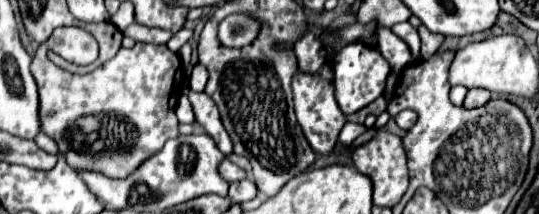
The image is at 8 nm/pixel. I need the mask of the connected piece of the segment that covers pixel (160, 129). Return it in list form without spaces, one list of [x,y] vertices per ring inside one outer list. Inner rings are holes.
[[[135,42],[133,48],[121,48],[121,50],[117,52],[115,58],[111,58],[109,62],[105,62],[103,66],[99,66],[95,72],[89,72],[89,74],[85,74],[85,76],[71,74],[71,72],[67,72],[67,70],[63,70],[63,68],[59,68],[59,66],[55,66],[55,64],[47,58],[45,48],[39,48],[39,50],[35,52],[35,56],[33,56],[31,72],[33,72],[33,76],[35,76],[35,80],[37,80],[37,86],[39,86],[41,130],[43,130],[45,134],[49,134],[49,136],[59,144],[59,150],[67,156],[67,164],[69,164],[71,168],[97,170],[97,172],[103,172],[103,174],[109,176],[109,178],[121,178],[121,176],[129,174],[129,170],[135,170],[145,158],[149,158],[149,154],[155,154],[157,150],[161,150],[161,146],[165,144],[165,140],[175,138],[175,136],[179,134],[179,132],[177,132],[177,124],[179,124],[179,122],[177,122],[177,116],[175,116],[175,104],[177,104],[177,100],[179,100],[179,96],[181,96],[181,90],[183,90],[183,86],[181,86],[181,84],[183,84],[181,58],[179,58],[179,54],[171,52],[165,44],[145,44],[145,42]],[[85,116],[93,116],[91,122],[75,122],[75,120],[85,118]]]

